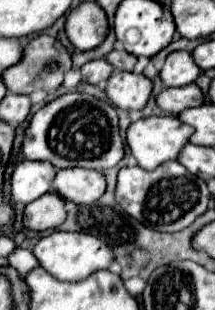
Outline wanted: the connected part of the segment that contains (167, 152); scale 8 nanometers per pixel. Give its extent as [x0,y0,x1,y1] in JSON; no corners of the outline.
[126,116,192,170]

